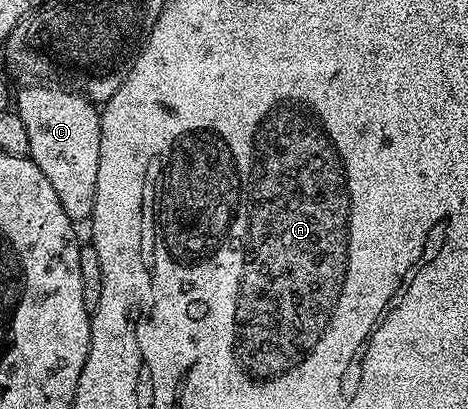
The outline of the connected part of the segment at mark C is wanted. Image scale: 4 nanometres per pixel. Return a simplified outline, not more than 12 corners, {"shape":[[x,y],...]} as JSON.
{"shape":[[30,83],[16,93],[29,158],[60,207],[89,222],[100,167],[95,102]]}

